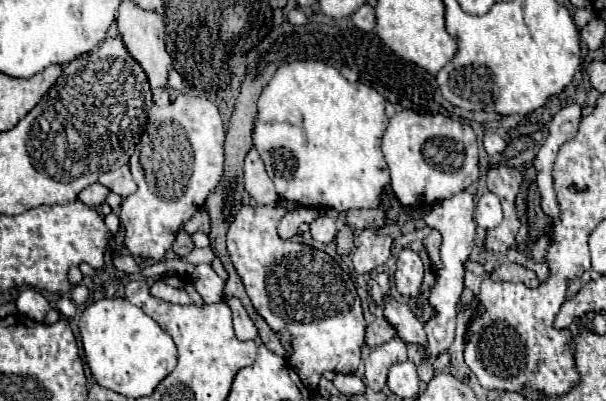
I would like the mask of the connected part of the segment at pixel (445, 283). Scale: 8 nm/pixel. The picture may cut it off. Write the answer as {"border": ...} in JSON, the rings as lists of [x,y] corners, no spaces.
{"border":[[[464,191],[456,193],[456,197],[450,197],[448,201],[438,201],[434,203],[434,209],[426,213],[424,223],[428,227],[436,227],[442,235],[442,245],[440,245],[440,261],[442,269],[436,271],[436,281],[432,285],[432,291],[428,295],[428,305],[434,309],[436,317],[428,319],[424,325],[426,331],[426,345],[422,345],[426,357],[438,357],[444,353],[452,341],[454,341],[454,329],[456,329],[456,315],[458,315],[458,301],[464,291],[464,263],[468,261],[472,247],[474,247],[474,197]]]}

